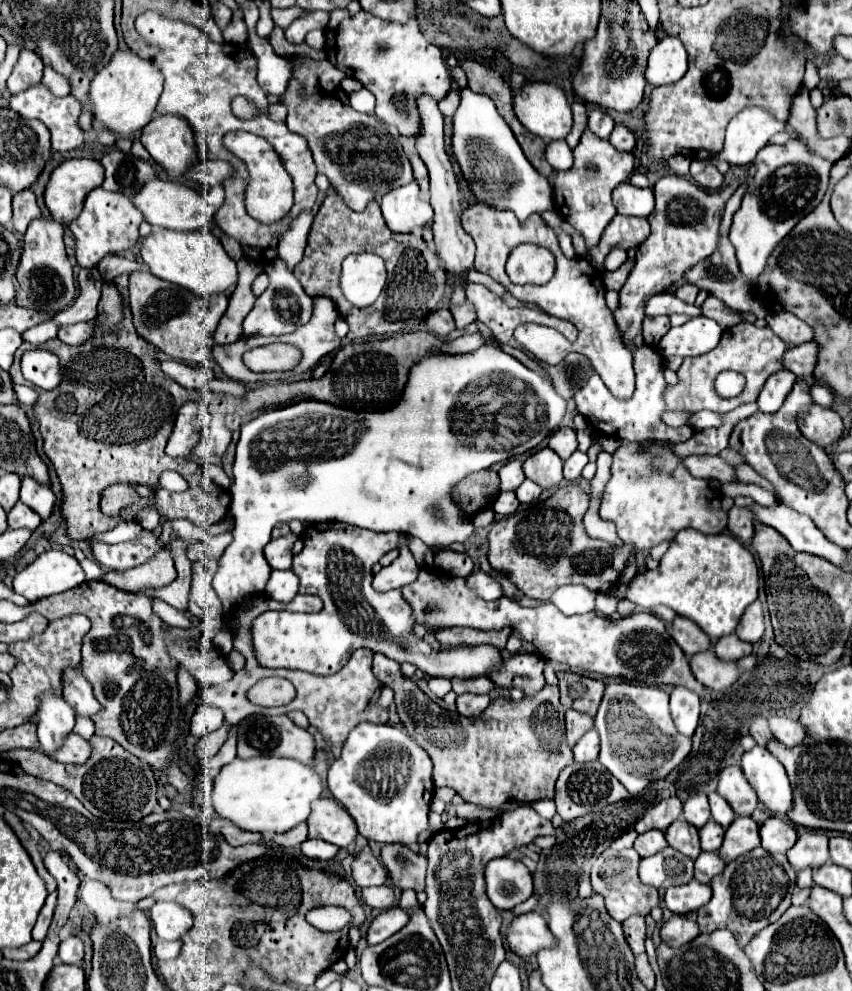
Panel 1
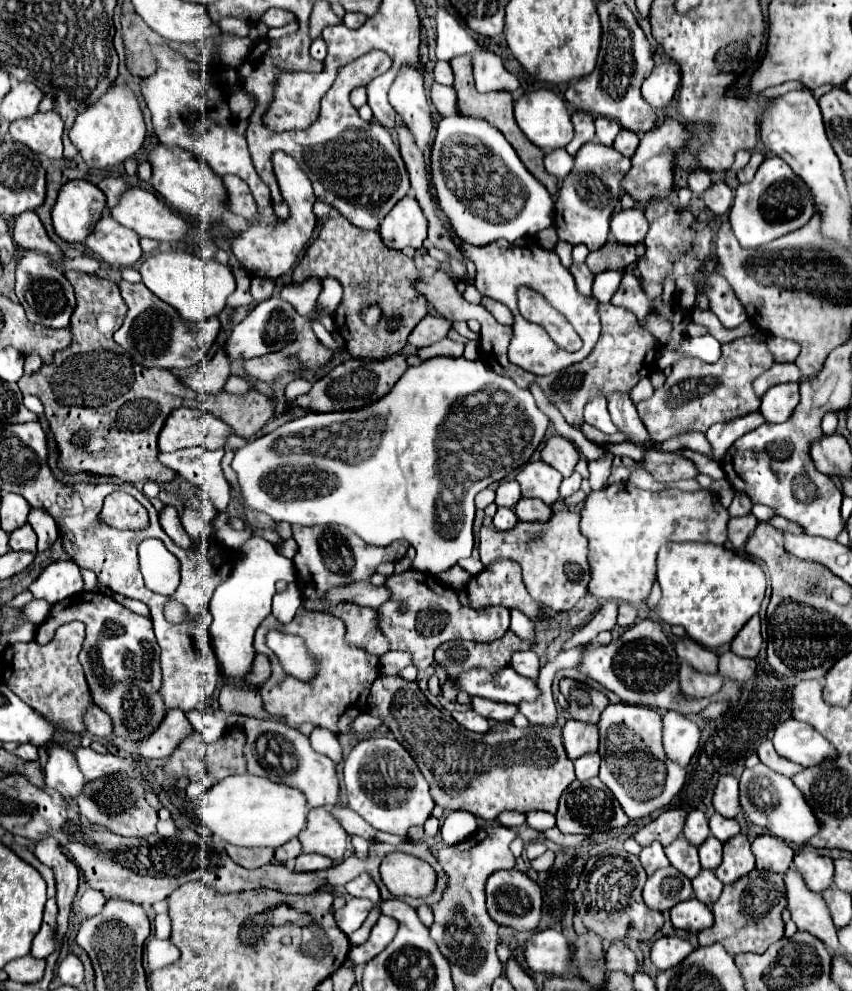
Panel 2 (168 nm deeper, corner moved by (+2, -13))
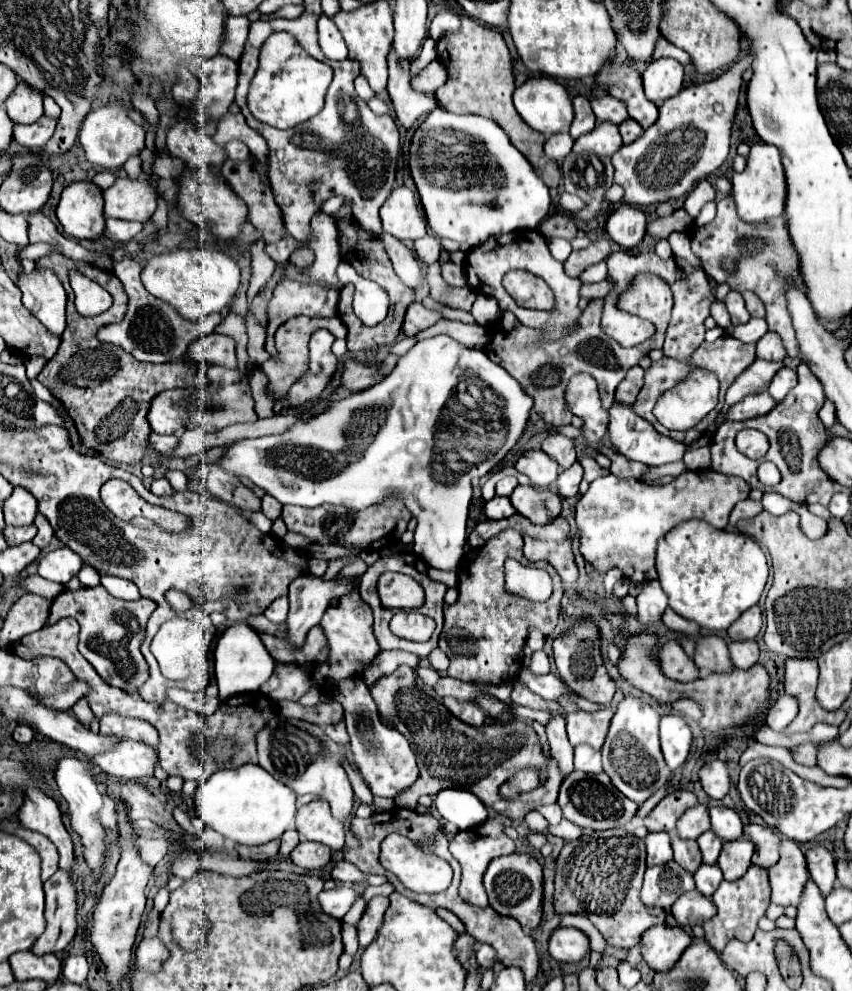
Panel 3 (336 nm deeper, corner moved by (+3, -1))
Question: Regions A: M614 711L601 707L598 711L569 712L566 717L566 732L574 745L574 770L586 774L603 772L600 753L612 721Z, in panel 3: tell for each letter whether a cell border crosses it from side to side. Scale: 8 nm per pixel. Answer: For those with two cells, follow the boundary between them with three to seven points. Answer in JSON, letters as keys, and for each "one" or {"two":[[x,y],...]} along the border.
{"A":{"two":[[574,746],[586,743],[599,750]]}}

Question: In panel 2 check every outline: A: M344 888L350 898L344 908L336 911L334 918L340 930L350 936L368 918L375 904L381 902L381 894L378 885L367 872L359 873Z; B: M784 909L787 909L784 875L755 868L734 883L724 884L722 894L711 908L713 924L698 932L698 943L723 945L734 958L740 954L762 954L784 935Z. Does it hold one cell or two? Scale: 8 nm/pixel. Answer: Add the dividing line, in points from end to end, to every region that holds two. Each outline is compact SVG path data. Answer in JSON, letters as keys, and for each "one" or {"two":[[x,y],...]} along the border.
{"A":{"two":[[350,897],[365,897],[374,904]]},"B":"one"}

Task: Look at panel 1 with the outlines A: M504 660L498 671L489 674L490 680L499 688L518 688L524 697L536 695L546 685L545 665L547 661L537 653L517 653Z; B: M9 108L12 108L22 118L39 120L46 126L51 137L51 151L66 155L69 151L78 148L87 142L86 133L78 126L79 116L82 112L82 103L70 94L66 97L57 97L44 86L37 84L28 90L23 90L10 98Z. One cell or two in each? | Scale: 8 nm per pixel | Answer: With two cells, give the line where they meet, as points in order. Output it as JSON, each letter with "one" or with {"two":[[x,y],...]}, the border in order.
{"A":"one","B":"one"}

